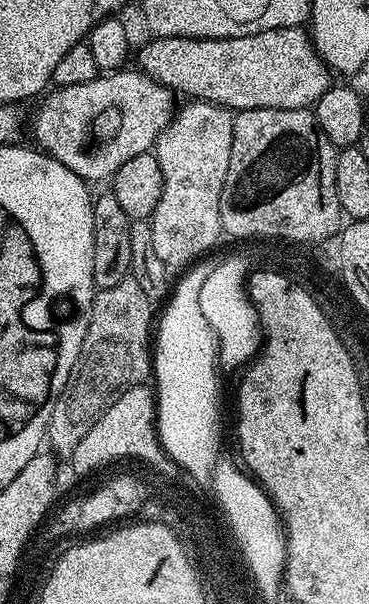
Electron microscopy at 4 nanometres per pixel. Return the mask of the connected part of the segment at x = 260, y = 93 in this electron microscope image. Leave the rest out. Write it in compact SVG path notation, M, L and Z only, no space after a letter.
M287 26L286 28L274 28L266 32L258 32L250 36L238 36L237 38L157 38L153 37L140 50L139 69L149 74L156 82L160 82L177 95L189 94L187 97L202 102L215 102L217 106L223 106L233 112L241 110L257 110L258 108L278 108L279 110L306 110L315 107L317 100L326 92L330 85L330 71L328 65L322 61L316 49L312 47L312 39L307 29L300 26Z

